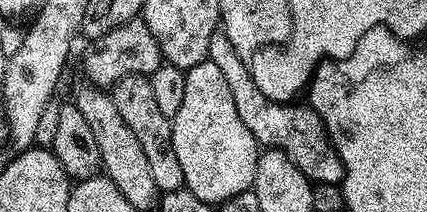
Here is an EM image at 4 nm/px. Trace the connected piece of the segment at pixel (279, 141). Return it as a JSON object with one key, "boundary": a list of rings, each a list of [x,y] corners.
{"boundary":[[[215,32],[210,41],[210,57],[208,59],[216,68],[220,68],[220,73],[228,83],[228,88],[232,91],[232,101],[236,103],[236,113],[240,120],[244,120],[244,125],[248,127],[248,132],[258,141],[259,147],[272,150],[282,150],[304,172],[304,176],[309,178],[311,183],[339,185],[344,176],[344,164],[336,152],[336,148],[330,143],[328,132],[320,120],[320,116],[309,104],[295,104],[294,102],[273,102],[256,88],[248,68],[244,68],[244,60],[236,56],[236,48],[232,48],[232,40],[228,40],[225,32]]]}

